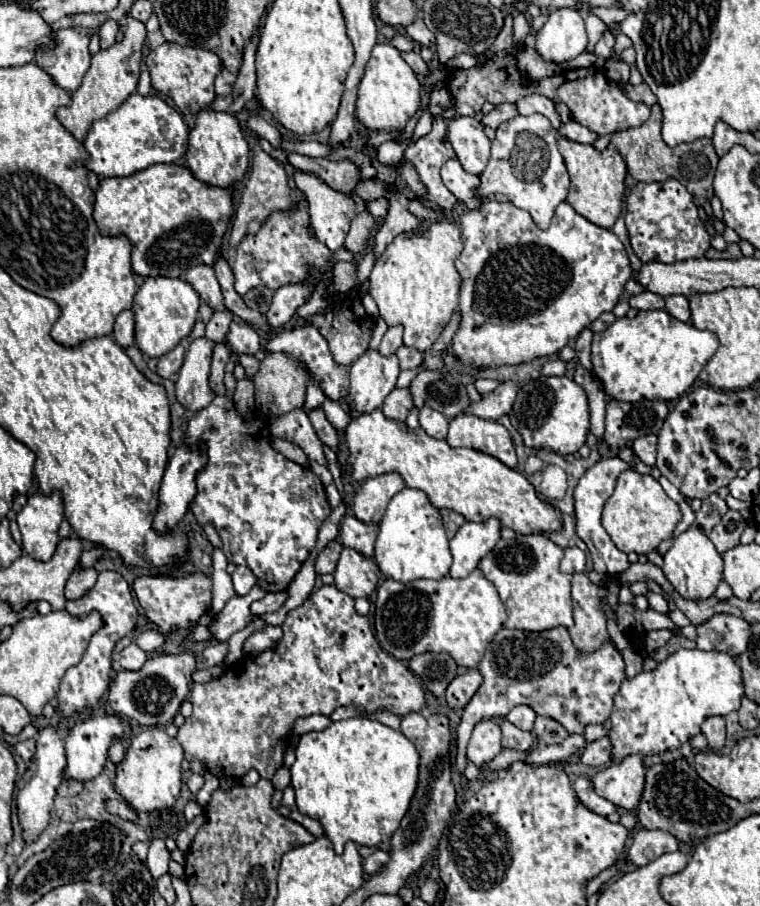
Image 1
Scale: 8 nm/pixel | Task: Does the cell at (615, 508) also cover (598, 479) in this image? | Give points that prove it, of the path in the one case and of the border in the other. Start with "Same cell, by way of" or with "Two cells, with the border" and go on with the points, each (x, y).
Two cells, with the border (628, 555), (625, 552), (621, 552), (613, 544), (611, 537), (603, 528), (602, 513), (607, 500), (613, 495), (619, 474), (630, 469)

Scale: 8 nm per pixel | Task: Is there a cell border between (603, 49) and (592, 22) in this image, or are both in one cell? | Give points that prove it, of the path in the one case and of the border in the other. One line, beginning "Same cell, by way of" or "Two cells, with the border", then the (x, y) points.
Two cells, with the border (594, 52), (595, 46), (597, 45), (597, 42), (601, 39), (603, 32), (609, 29)

